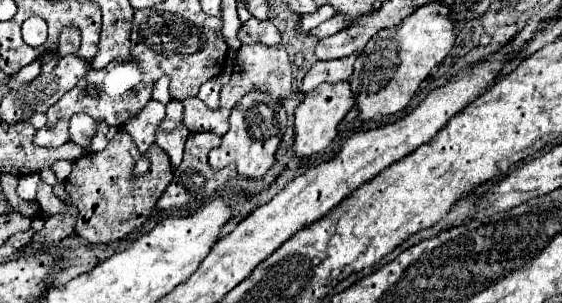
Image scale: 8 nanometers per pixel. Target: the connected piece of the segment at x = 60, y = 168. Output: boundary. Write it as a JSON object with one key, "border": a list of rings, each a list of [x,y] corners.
{"border":[[[58,160],[56,164],[50,166],[50,170],[56,174],[56,180],[58,180],[58,182],[64,182],[64,180],[70,176],[72,162],[68,162],[68,160]]]}

